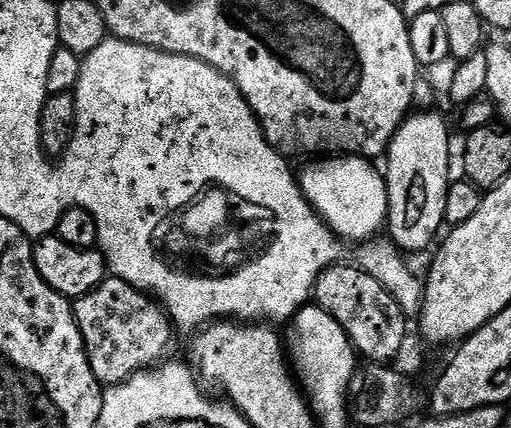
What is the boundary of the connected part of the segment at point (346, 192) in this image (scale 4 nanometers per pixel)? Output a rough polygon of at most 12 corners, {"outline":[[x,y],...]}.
{"outline":[[329,155],[299,173],[346,242],[386,228],[389,196],[372,160]]}

